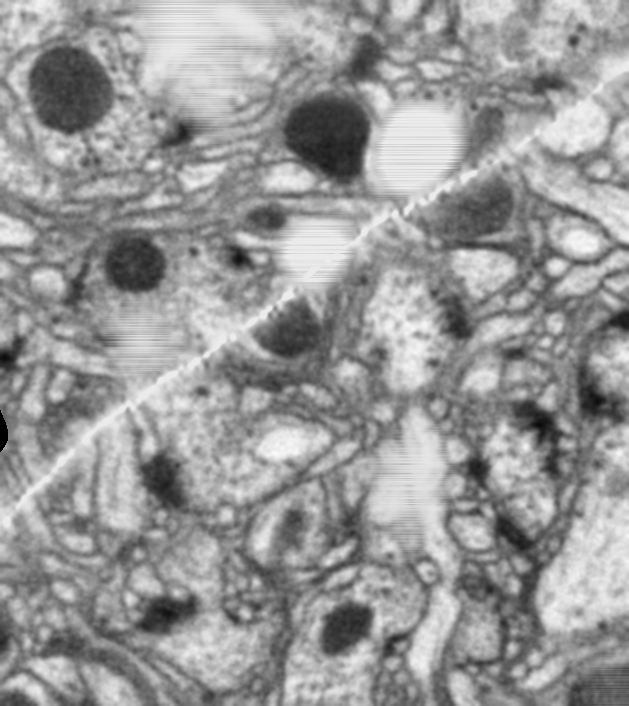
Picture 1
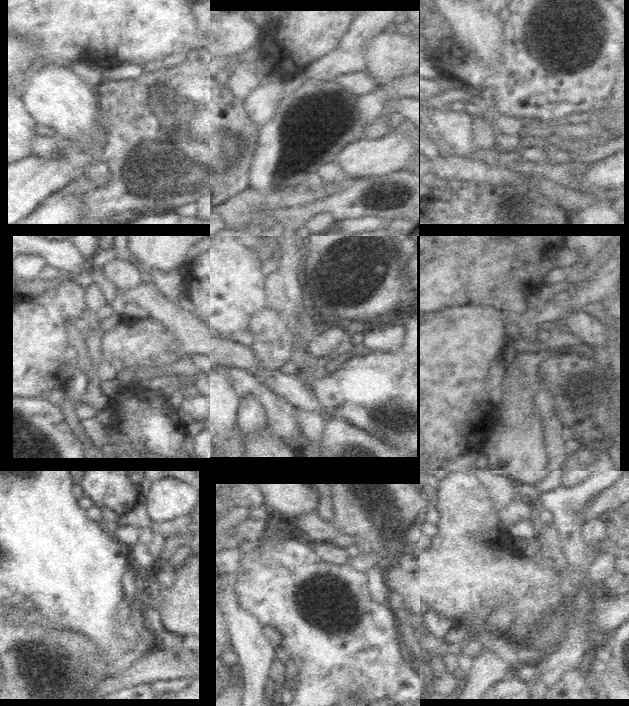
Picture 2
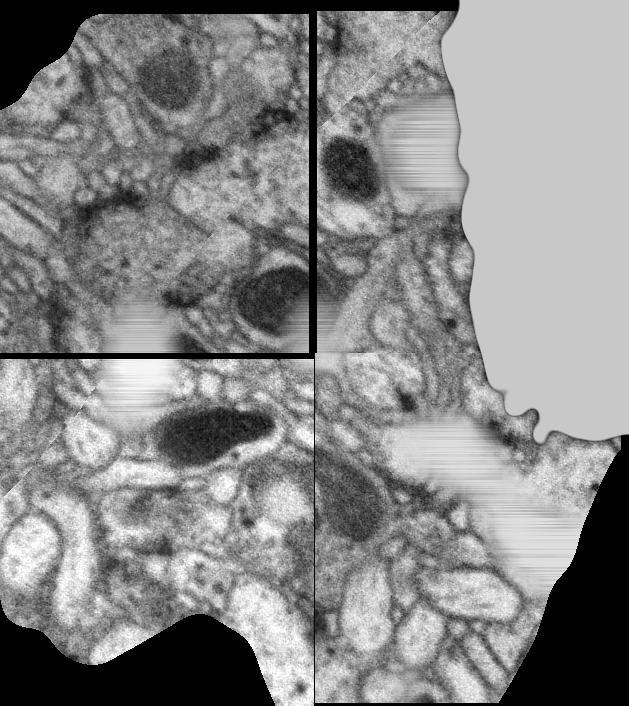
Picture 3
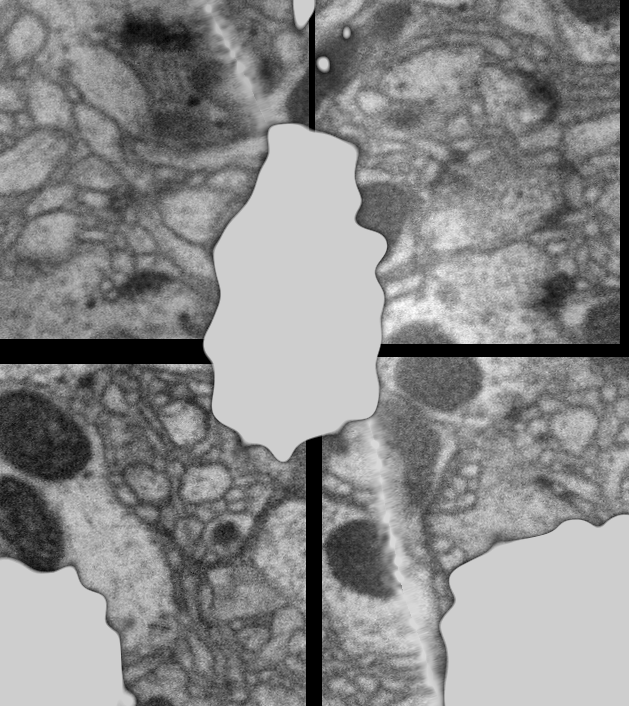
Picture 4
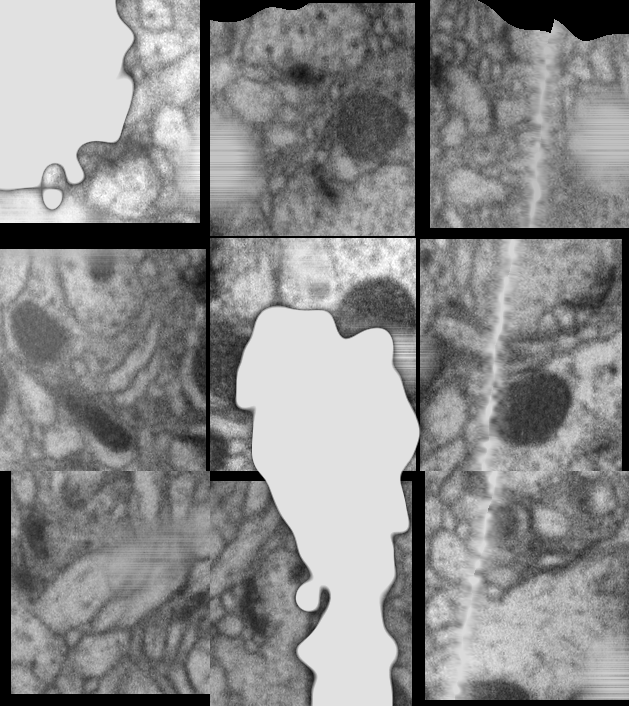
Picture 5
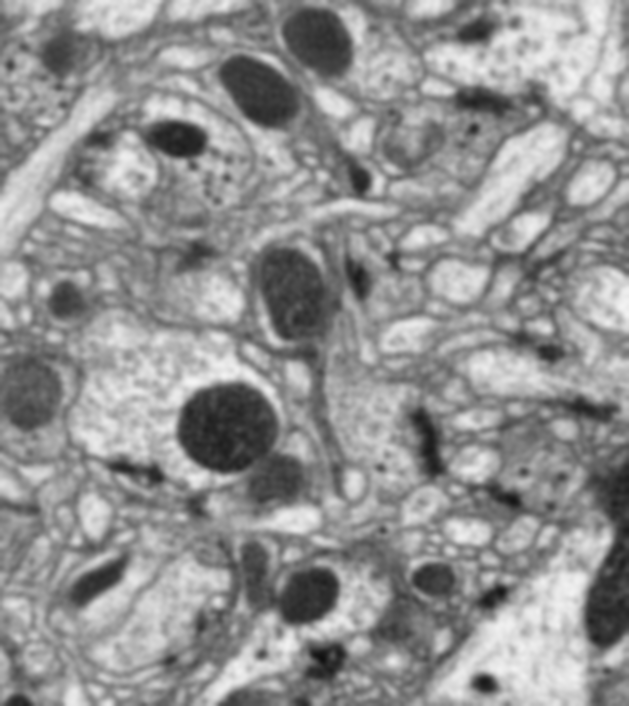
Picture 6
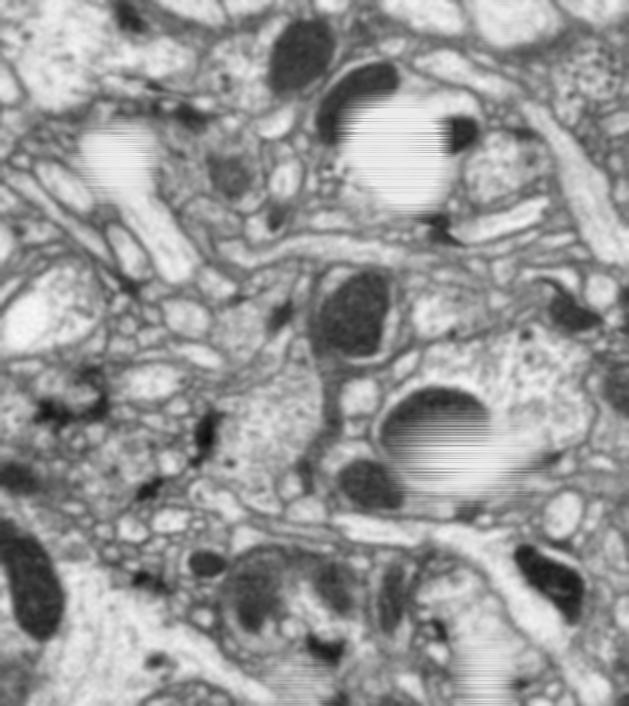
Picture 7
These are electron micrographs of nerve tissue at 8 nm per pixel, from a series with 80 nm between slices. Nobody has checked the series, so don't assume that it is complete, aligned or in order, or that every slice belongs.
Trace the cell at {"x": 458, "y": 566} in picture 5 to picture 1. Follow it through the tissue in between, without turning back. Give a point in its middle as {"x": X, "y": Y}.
{"x": 471, "y": 531}

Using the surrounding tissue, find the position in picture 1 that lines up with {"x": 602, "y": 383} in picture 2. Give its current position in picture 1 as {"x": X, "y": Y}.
{"x": 45, "y": 444}

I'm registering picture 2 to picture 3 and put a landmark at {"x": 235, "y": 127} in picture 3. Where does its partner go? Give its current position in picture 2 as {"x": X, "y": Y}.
{"x": 505, "y": 405}

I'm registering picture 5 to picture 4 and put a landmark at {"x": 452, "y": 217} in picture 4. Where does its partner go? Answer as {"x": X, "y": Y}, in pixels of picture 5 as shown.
{"x": 237, "y": 280}

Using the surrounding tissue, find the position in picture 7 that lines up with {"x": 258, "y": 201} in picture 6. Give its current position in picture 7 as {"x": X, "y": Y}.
{"x": 389, "y": 216}

